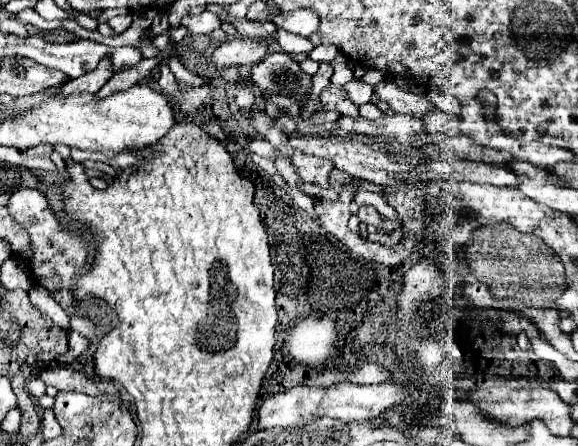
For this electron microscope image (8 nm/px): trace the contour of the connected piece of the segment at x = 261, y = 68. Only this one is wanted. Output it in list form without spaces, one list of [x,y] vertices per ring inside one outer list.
[[[272,53],[268,55],[268,59],[252,65],[252,83],[258,85],[262,89],[262,93],[280,93],[280,95],[292,95],[296,97],[296,101],[300,103],[302,99],[306,99],[312,91],[312,79],[310,75],[302,73],[298,63],[286,55],[286,53]]]

